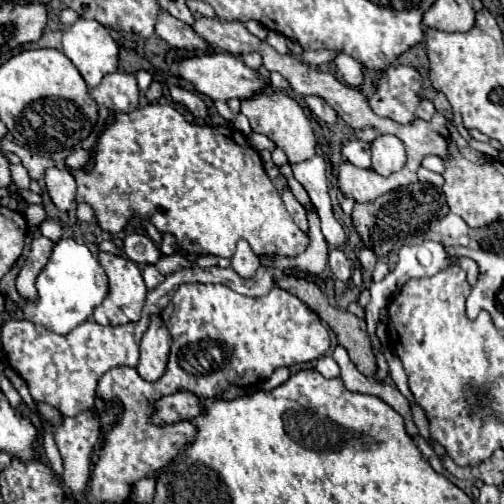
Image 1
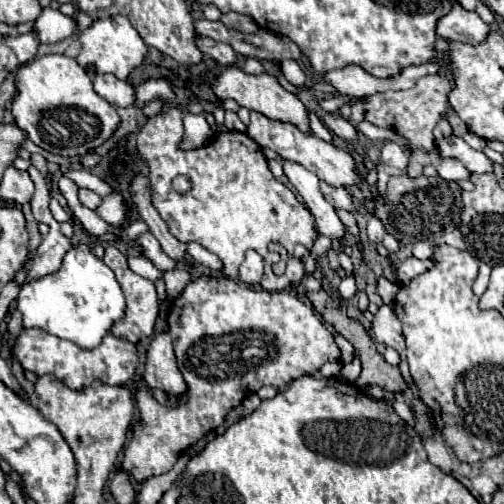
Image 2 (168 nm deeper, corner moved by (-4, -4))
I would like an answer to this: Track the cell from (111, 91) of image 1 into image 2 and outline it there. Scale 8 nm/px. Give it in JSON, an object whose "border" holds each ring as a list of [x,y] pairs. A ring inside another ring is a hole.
{"border":[[[112,74],[94,76],[94,90],[98,96],[106,98],[112,106],[132,106],[136,102],[136,88],[130,82],[118,80]]]}

